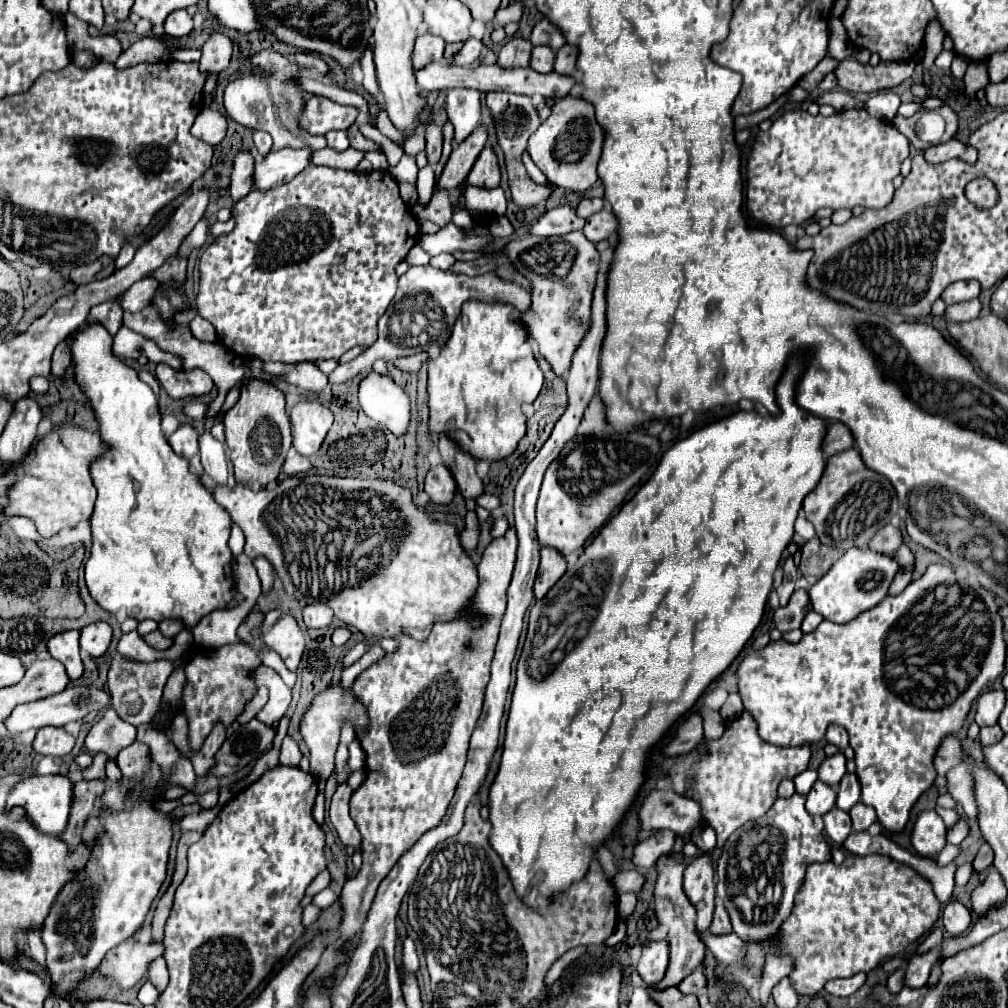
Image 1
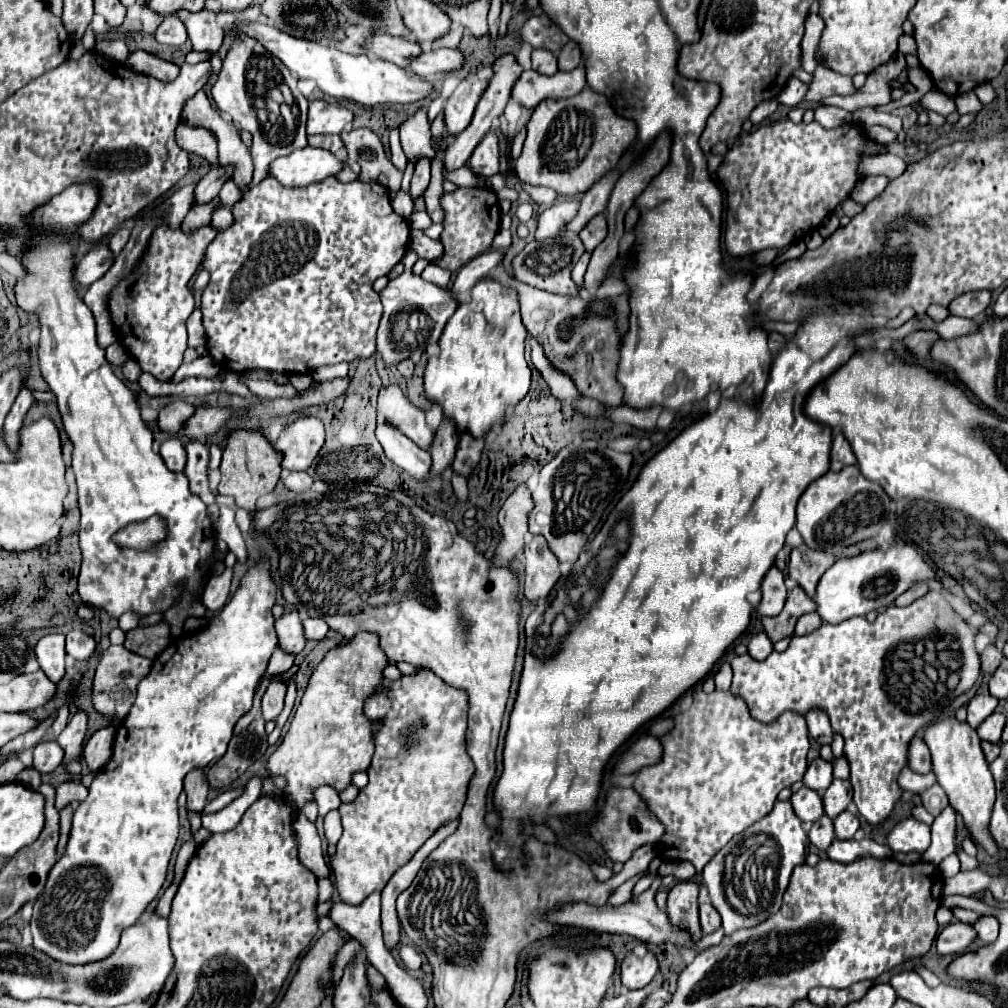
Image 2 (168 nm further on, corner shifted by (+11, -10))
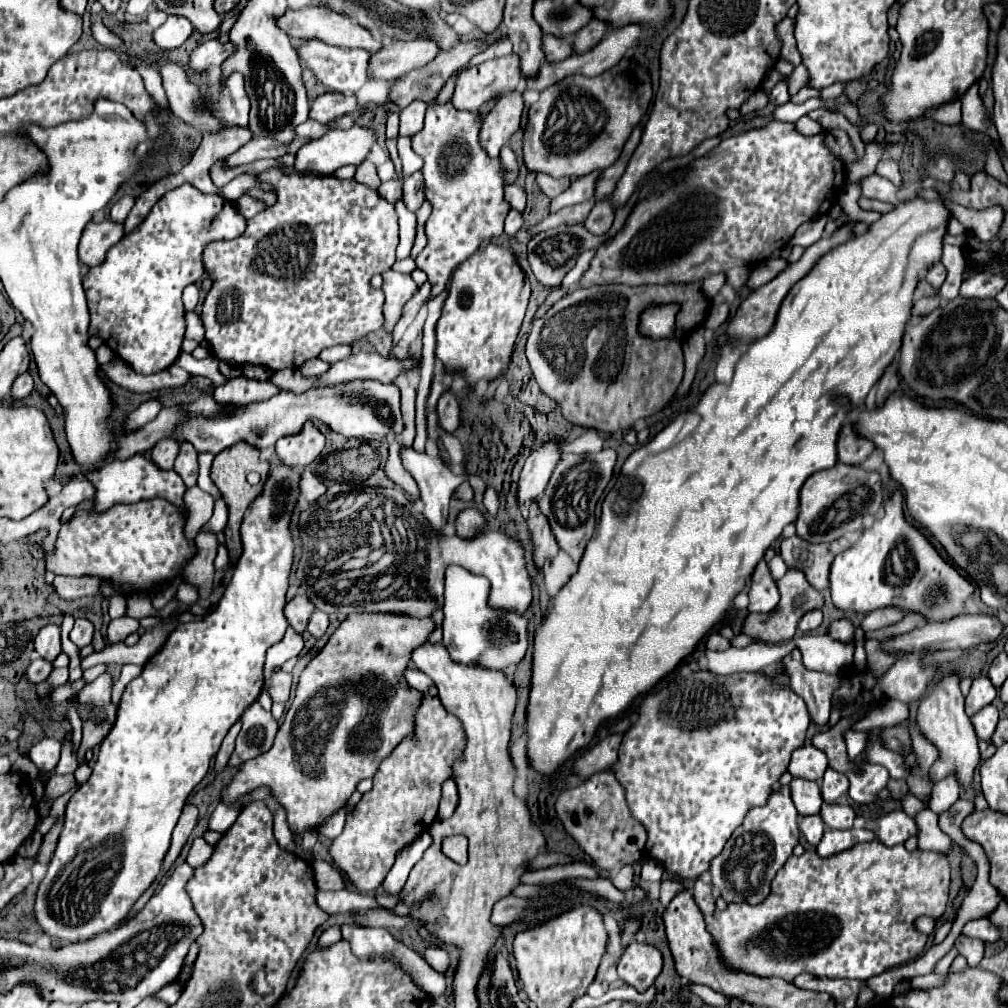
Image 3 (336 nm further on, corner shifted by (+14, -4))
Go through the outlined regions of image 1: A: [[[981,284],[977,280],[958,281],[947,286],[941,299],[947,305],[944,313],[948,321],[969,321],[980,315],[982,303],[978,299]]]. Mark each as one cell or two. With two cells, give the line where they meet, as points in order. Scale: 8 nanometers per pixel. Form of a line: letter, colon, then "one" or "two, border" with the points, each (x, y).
A: two, border (977, 298), (954, 302), (947, 306)

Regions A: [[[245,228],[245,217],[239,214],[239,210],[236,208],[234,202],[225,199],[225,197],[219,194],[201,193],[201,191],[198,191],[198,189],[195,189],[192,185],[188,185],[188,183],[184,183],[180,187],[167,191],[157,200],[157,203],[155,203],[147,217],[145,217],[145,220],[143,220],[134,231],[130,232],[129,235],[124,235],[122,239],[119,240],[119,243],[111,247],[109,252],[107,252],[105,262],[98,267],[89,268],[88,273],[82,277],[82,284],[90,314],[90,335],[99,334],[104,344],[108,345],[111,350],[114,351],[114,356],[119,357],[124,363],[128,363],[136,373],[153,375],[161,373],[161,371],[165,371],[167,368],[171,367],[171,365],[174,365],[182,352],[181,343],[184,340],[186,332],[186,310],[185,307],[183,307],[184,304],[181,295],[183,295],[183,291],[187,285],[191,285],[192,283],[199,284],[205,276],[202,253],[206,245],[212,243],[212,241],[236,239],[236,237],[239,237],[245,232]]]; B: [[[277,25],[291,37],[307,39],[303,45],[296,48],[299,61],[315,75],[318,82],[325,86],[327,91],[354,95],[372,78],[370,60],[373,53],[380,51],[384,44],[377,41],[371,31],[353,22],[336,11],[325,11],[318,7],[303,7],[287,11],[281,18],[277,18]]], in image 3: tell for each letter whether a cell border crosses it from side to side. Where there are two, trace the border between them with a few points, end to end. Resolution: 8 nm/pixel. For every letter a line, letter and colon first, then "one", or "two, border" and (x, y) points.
A: one
B: two, border (317, 39), (333, 45), (365, 48), (371, 54)

